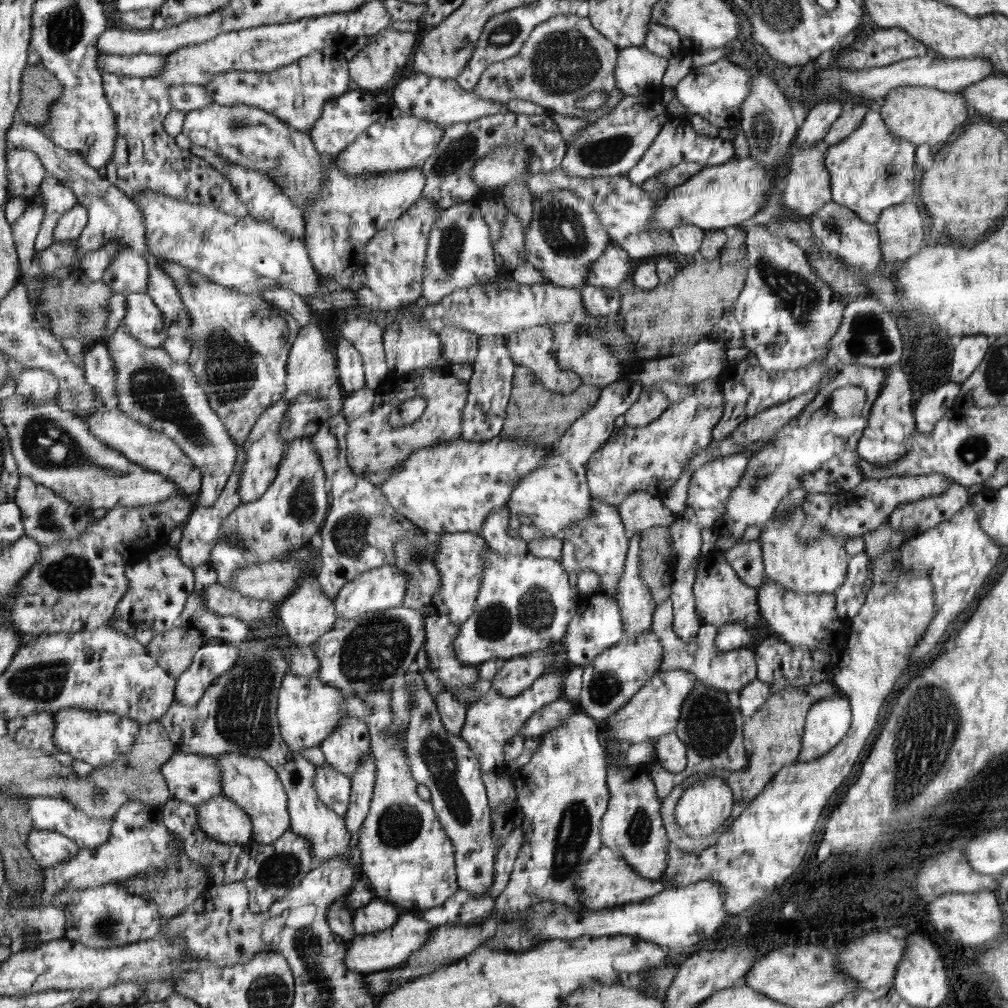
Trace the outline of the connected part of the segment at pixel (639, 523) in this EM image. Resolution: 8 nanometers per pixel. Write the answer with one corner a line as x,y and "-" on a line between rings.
646,491
632,492
618,508
628,538
650,527
668,527
676,520
676,515
663,504
662,496

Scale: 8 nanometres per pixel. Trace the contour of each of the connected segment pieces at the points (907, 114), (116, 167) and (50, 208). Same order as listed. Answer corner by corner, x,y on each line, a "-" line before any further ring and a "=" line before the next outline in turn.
902,86
892,88
880,108
880,114
890,132
896,137
907,140
915,146
930,144
940,146
950,140
950,136
968,122
968,110
961,93
948,93
936,88
=
102,68
99,70
103,75
103,88
111,108
115,110
116,128
119,129
115,154
106,166
108,181
131,199
138,196
138,190
152,190
183,203
216,206
238,217
248,215
247,205
238,200
232,184
222,173
202,157
184,154
182,148
176,146
174,138
166,134
162,122
172,110
172,103
164,78
156,76
135,80
104,72
=
50,175
43,180
39,190
42,191
44,199
44,220
35,240
36,252
42,252
56,243
54,232
60,218
78,204
78,196
74,190

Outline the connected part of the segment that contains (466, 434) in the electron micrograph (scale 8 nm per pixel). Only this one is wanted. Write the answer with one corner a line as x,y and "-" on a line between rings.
502,335
479,336
479,354
472,363
474,373
468,382
468,404
464,410
462,439
470,443
488,443
502,435
507,409
514,388
515,369
506,338

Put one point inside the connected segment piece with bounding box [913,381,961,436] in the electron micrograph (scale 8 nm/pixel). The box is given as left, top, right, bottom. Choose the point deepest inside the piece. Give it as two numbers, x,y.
937,404

